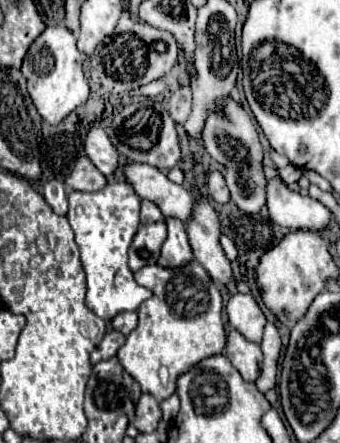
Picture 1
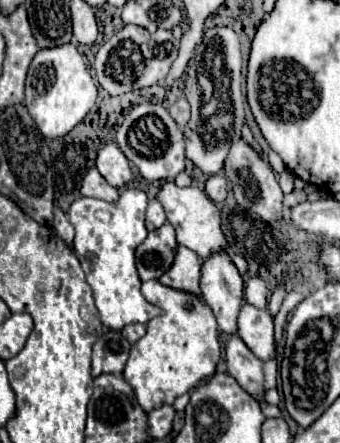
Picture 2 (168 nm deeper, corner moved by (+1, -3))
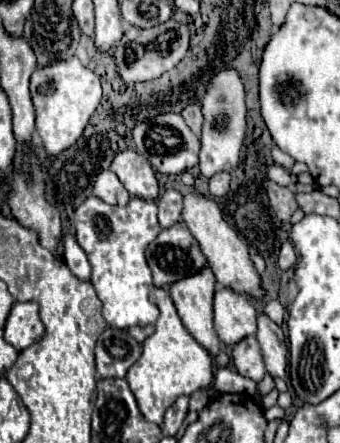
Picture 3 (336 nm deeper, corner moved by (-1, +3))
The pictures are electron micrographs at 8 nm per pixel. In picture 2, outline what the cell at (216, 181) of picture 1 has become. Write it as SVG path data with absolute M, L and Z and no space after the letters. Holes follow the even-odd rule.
M210 176L206 182L206 194L214 202L224 202L224 198L228 196L228 180L224 176Z

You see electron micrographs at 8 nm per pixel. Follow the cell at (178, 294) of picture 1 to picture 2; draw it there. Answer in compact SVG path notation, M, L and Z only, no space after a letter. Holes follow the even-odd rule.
M158 280L144 282L142 294L148 302L160 306L164 316L150 320L146 324L146 336L132 344L122 376L132 386L142 410L152 412L162 404L172 404L178 396L196 388L198 382L208 380L216 372L216 364L220 360L220 344L216 318L202 298L176 292L174 288L162 286Z

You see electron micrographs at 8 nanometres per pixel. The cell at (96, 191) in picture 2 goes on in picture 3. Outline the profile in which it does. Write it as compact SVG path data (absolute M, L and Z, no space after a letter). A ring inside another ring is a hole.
M102 170L94 182L94 188L92 188L94 196L102 198L104 202L108 204L118 204L118 206L124 206L130 198L128 190L122 186L122 182L118 180L118 176L110 170Z

